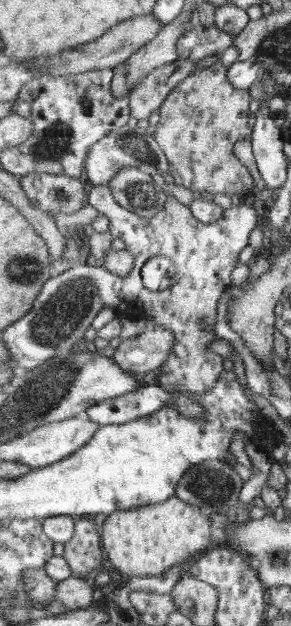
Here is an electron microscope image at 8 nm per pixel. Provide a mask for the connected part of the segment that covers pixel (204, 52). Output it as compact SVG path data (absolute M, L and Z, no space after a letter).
M196 22L178 40L178 59L201 60L204 57L214 56L218 51L232 50L236 36L238 35L218 29L215 24L203 27Z

